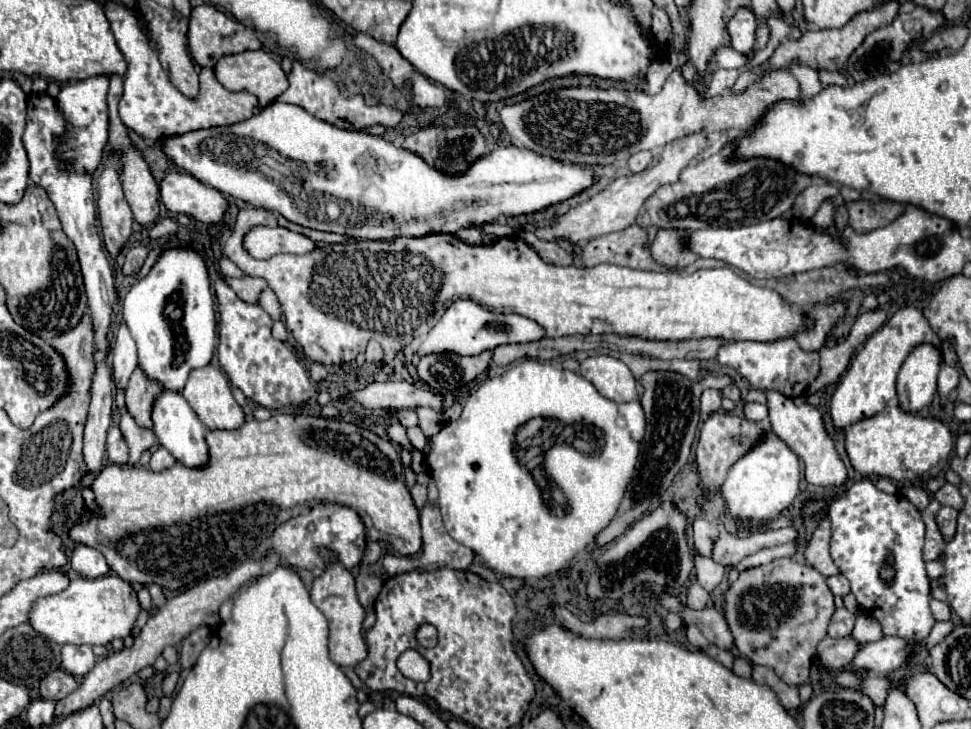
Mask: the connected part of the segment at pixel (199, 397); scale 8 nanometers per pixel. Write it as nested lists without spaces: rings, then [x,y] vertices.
[[[212,364],[190,372],[190,378],[182,390],[182,396],[186,398],[186,402],[192,406],[192,410],[198,414],[198,418],[202,420],[202,424],[208,430],[236,430],[244,424],[244,412],[232,396],[228,378],[224,376],[224,372],[220,368],[216,368]]]

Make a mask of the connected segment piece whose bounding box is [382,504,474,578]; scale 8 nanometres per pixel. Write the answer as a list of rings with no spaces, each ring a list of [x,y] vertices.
[[[426,504],[426,506],[420,510],[420,522],[422,522],[422,540],[424,540],[422,556],[418,556],[418,558],[386,556],[386,558],[382,560],[382,568],[384,568],[384,572],[388,574],[388,578],[398,576],[398,574],[404,574],[404,572],[434,572],[436,568],[466,570],[466,568],[472,564],[474,552],[448,536],[446,528],[444,528],[444,522],[442,522],[442,516],[440,516],[438,504]]]

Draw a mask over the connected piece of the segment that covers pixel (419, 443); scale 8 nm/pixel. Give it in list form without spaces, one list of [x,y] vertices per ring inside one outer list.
[[[416,426],[416,428],[408,428],[408,430],[406,430],[406,436],[408,436],[410,444],[412,444],[416,450],[422,450],[422,448],[424,448],[426,438],[424,438],[424,434],[422,434],[422,430],[420,430],[418,426]]]

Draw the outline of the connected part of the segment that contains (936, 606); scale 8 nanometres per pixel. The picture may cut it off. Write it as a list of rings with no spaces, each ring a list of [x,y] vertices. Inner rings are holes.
[[[930,600],[930,610],[934,620],[950,620],[950,606],[946,602],[938,602],[938,600]]]

